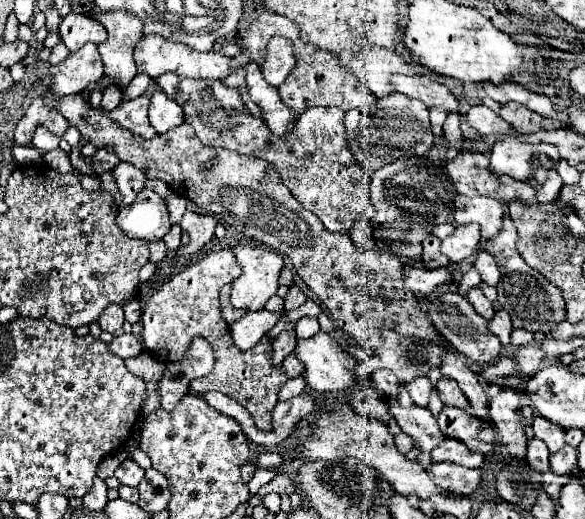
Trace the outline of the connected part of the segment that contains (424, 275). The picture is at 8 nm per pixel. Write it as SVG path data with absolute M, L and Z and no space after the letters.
M449 263L443 269L411 269L405 273L405 285L415 295L425 295L433 291L437 285L449 281L451 271L453 271L453 263Z

